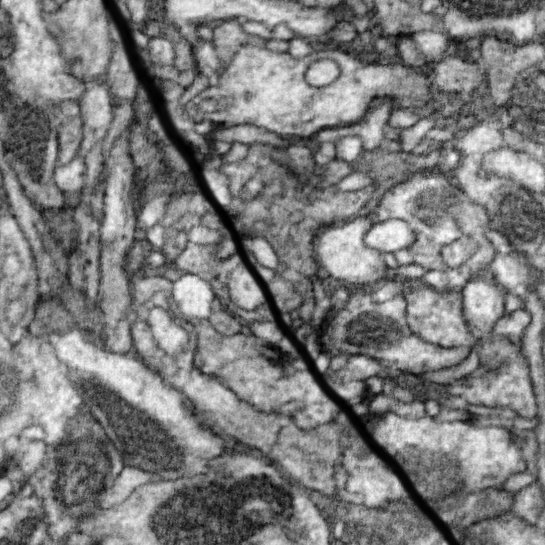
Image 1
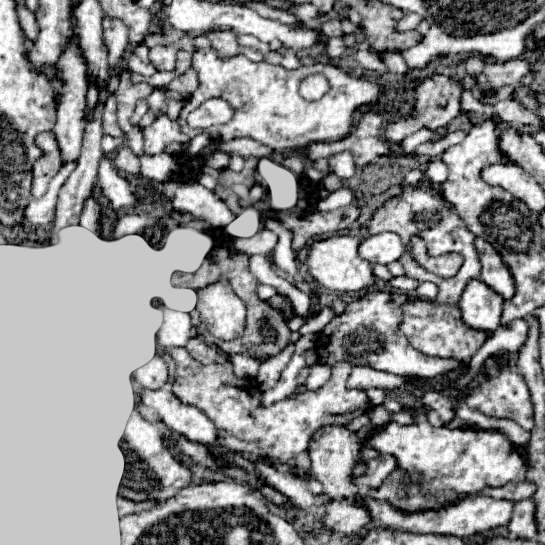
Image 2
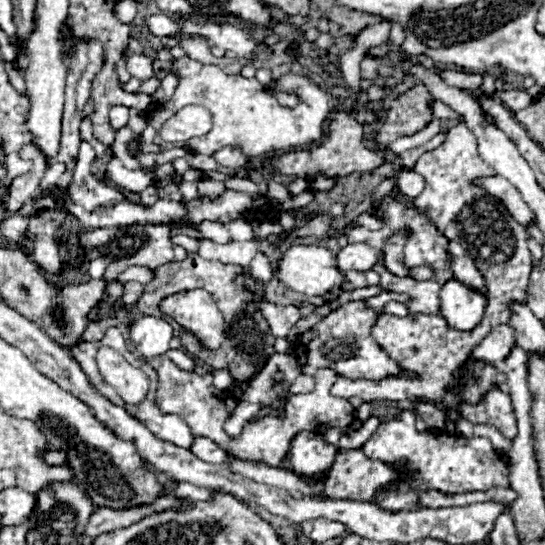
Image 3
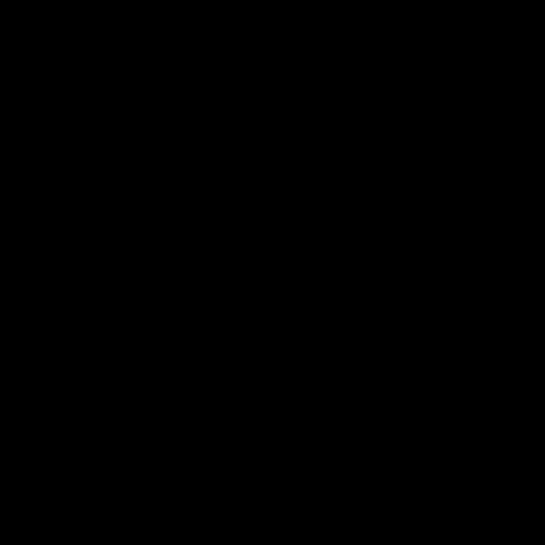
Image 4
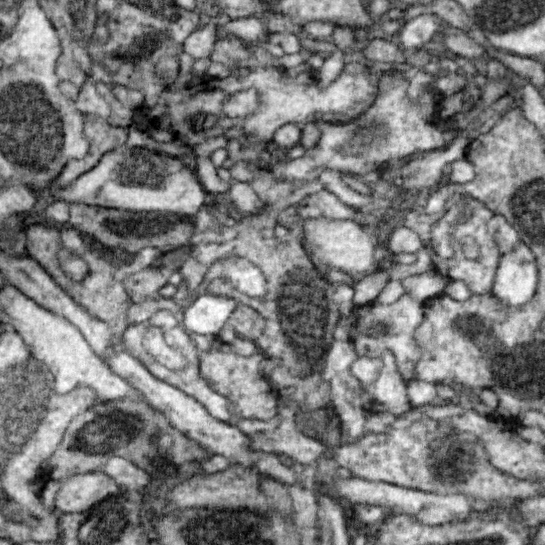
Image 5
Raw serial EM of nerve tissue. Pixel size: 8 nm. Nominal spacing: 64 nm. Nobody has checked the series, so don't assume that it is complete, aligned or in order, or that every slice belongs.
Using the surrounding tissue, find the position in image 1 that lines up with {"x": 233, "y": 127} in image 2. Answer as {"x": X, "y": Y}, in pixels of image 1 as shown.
{"x": 235, "y": 115}

